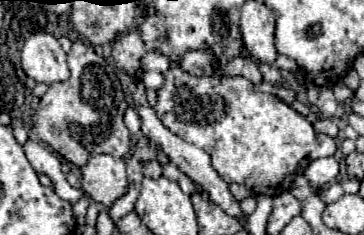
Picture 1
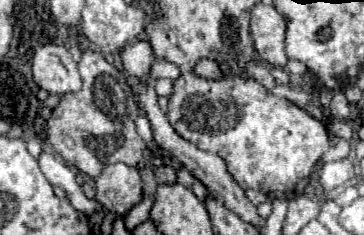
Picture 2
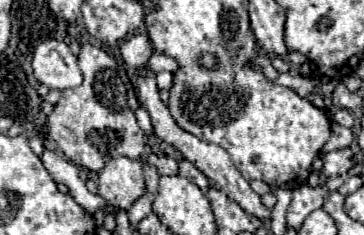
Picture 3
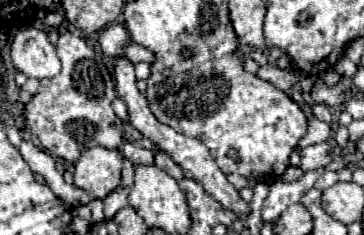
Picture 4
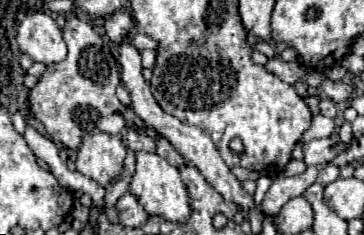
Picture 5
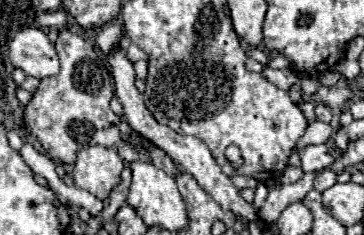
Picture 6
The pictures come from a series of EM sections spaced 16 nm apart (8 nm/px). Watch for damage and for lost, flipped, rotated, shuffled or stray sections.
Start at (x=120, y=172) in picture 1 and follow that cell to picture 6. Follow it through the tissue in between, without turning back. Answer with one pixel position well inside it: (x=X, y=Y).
(x=98, y=171)

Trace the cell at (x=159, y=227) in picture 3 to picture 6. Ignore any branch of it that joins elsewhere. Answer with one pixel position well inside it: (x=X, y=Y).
(x=131, y=226)

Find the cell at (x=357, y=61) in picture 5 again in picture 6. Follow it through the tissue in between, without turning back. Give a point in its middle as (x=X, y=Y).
(x=350, y=69)

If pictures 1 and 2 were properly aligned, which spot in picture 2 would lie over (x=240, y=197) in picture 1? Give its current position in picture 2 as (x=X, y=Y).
(x=255, y=202)

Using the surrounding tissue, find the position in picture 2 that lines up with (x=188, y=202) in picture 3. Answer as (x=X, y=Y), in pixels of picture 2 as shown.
(x=184, y=210)

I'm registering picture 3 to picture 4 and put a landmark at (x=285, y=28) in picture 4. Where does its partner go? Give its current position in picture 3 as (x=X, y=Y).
(x=305, y=34)

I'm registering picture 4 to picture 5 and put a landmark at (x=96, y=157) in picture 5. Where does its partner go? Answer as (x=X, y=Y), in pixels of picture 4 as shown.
(x=93, y=170)

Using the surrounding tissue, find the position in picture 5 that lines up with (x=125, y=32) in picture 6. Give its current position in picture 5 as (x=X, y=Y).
(x=133, y=20)

